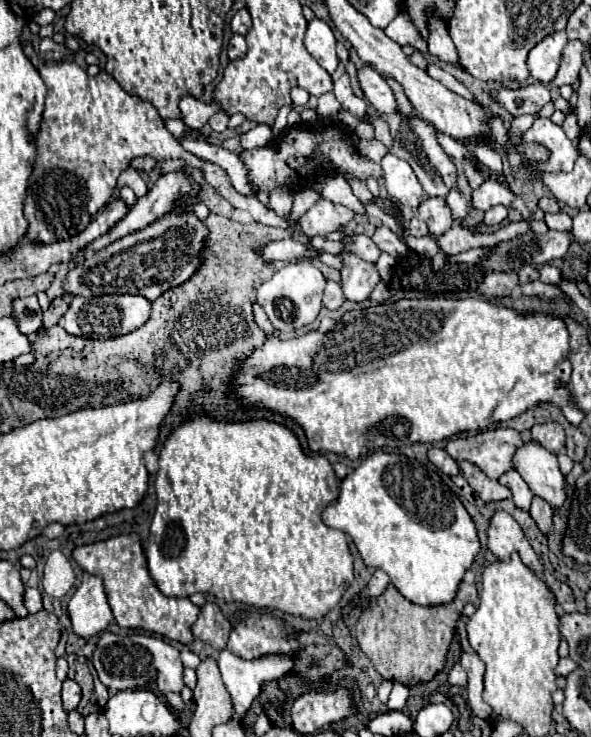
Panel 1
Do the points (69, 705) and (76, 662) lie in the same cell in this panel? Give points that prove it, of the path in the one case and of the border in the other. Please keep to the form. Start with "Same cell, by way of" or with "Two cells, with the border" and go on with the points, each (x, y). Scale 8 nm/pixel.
Two cells, with the border (68, 678), (72, 679), (72, 681), (76, 681), (76, 683), (78, 683), (78, 685), (81, 687), (82, 698), (77, 710)

